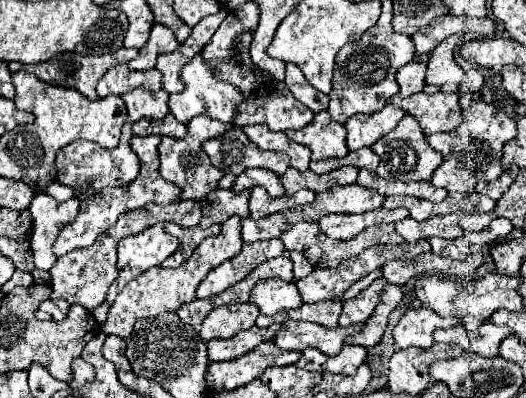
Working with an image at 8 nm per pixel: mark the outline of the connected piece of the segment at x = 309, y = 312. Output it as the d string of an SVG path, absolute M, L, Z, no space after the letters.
M319 301L319 303L303 303L297 309L287 309L287 311L279 311L277 315L271 317L263 317L259 315L255 325L257 327L269 327L273 323L283 323L287 319L295 319L295 321L311 321L311 323L319 323L325 327L337 327L337 319L341 315L341 303L339 301Z

